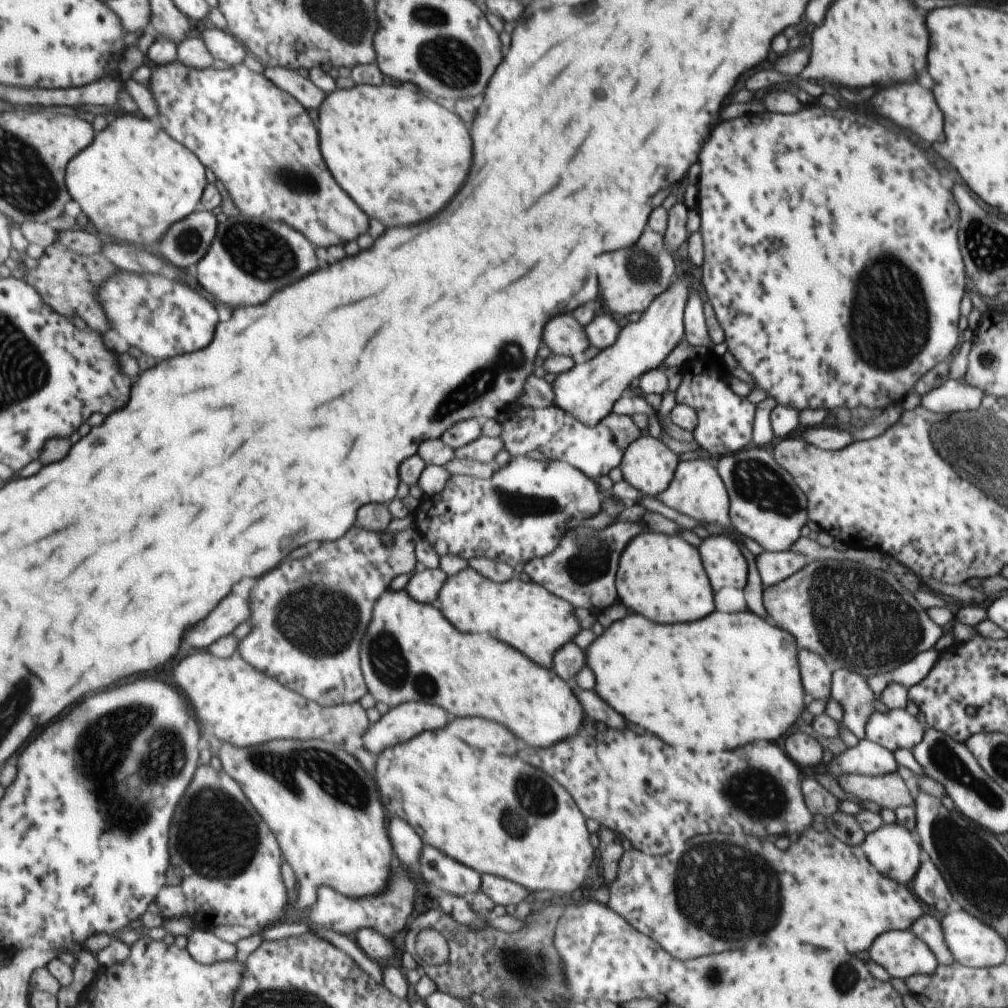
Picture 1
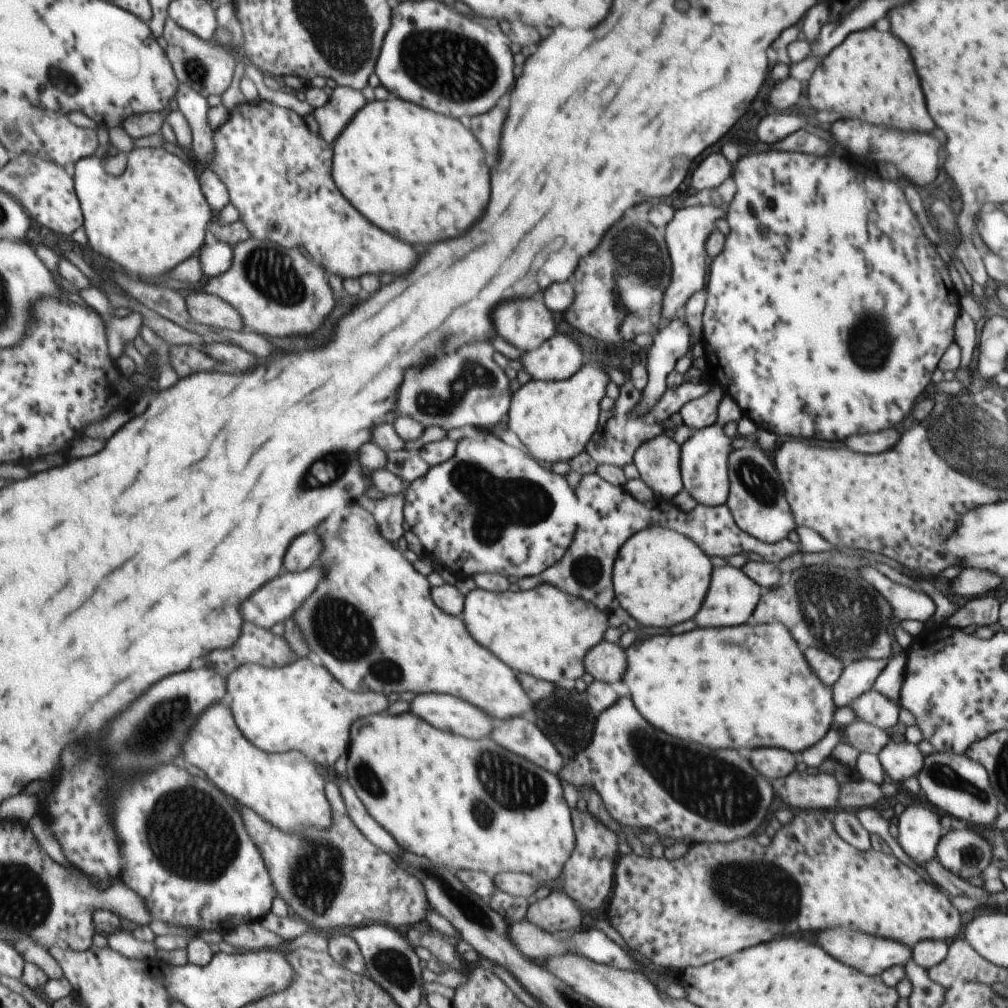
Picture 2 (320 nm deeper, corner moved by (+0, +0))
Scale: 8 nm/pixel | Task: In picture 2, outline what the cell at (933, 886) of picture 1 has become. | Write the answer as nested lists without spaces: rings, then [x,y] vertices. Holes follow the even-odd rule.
[[[969,827],[949,830],[939,839],[937,861],[959,878],[979,876],[989,864],[991,846],[989,842]]]

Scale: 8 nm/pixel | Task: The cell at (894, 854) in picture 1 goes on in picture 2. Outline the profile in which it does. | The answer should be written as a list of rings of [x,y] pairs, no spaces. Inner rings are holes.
[[[925,806],[905,807],[900,809],[897,816],[897,848],[895,851],[900,856],[905,856],[903,860],[907,860],[907,856],[915,862],[928,861],[937,855],[937,846],[941,839],[941,829],[939,828],[939,818],[935,812],[931,812]]]

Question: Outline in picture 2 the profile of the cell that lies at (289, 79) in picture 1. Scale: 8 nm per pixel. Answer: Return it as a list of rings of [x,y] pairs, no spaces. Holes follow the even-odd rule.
[[[337,84],[328,103],[318,109],[313,108],[312,114],[321,126],[319,133],[326,140],[325,144],[334,144],[353,115],[365,103],[360,90]]]

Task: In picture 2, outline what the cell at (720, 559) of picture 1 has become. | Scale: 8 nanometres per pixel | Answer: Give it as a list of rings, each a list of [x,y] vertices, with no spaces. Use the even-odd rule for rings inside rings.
[[[730,565],[715,567],[710,576],[711,592],[707,593],[707,604],[703,604],[703,612],[695,616],[695,624],[699,628],[715,628],[715,626],[737,626],[743,624],[751,612],[754,612],[755,604],[758,604],[759,585],[752,581],[742,569],[736,569]]]

